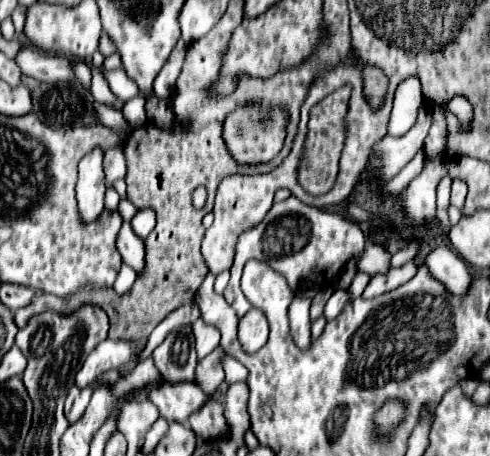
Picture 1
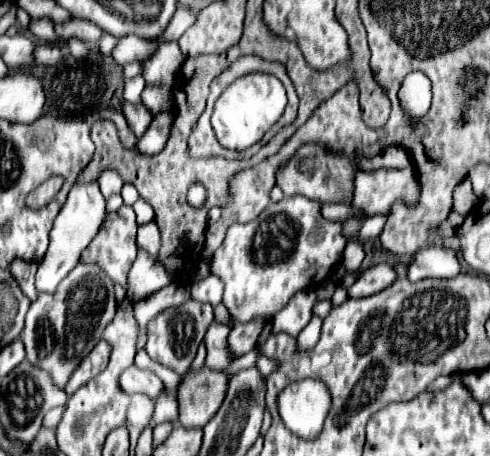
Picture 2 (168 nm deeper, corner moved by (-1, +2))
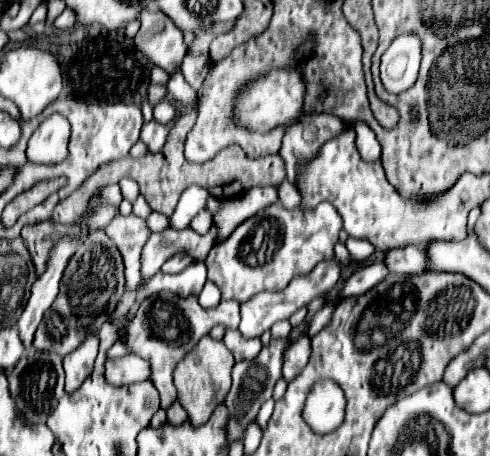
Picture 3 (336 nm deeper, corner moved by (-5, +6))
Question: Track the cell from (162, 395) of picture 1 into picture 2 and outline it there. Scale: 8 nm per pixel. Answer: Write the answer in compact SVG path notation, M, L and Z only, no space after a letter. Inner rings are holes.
M137 366L127 368L121 378L119 384L123 388L125 394L147 394L149 398L157 398L161 394L161 390L165 388L163 382L149 370L139 370Z

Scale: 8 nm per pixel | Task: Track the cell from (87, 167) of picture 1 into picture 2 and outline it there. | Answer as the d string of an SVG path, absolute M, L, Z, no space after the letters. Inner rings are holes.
M75 182L67 202L63 204L59 216L55 218L53 230L51 230L51 238L49 238L49 250L43 258L43 262L39 264L37 270L37 292L55 292L59 282L75 268L75 264L79 262L79 254L89 246L89 242L95 238L95 234L99 232L103 218L105 218L105 198L97 186L97 182Z

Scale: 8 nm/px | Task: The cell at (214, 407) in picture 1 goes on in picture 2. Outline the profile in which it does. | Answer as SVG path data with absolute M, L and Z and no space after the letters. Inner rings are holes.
M201 368L199 372L187 372L177 388L179 422L185 428L203 428L211 416L215 416L223 396L227 392L227 378L219 370Z

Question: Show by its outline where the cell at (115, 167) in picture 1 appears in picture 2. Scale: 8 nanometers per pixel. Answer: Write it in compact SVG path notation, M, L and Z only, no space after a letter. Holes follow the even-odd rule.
M105 168L105 170L101 172L101 176L99 176L97 182L99 182L99 188L101 188L101 192L103 192L105 198L109 198L111 194L117 194L117 192L121 190L121 186L123 186L121 176L119 176L117 170L113 170L113 168Z

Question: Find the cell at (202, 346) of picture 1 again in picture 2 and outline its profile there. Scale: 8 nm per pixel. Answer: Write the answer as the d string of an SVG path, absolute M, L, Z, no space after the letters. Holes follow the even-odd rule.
M211 324L211 328L207 330L205 334L207 368L225 368L231 362L227 352L227 334L229 334L229 328L223 324Z

